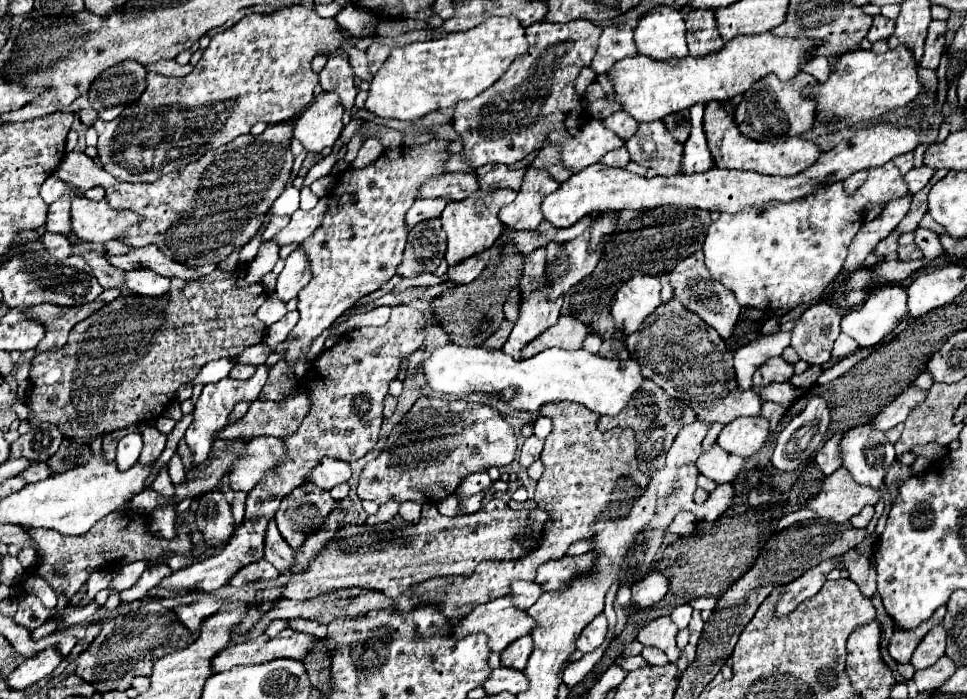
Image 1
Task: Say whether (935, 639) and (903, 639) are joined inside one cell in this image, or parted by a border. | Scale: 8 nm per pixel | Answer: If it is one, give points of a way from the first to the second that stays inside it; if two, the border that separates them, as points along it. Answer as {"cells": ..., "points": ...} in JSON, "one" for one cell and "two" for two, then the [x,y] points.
{"cells":"two","points":[[910,663],[912,654],[916,651],[917,645],[924,639],[924,636],[932,628],[943,623]]}

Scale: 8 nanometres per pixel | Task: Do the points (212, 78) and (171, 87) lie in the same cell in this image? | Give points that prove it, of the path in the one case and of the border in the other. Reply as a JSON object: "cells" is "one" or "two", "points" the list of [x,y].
{"cells":"one","points":[[191,82]]}

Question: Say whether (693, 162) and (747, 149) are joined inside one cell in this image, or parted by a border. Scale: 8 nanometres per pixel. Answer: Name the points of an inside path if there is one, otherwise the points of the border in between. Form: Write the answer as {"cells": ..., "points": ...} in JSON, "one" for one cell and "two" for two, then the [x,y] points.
{"cells":"two","points":[[705,105],[703,115],[703,131],[707,140],[708,150],[710,151],[710,154],[712,154],[712,158],[714,158],[715,160],[716,167]]}

